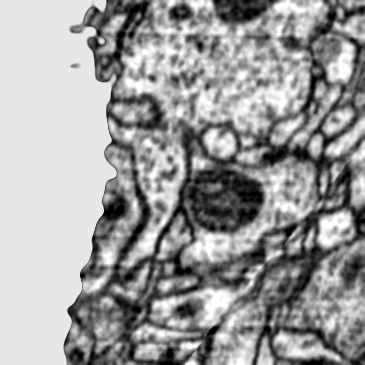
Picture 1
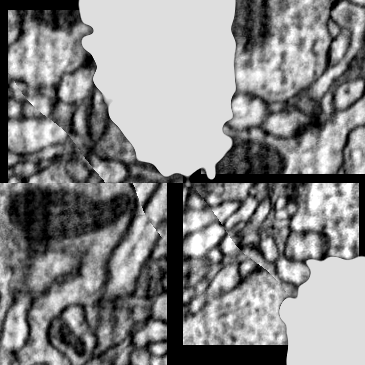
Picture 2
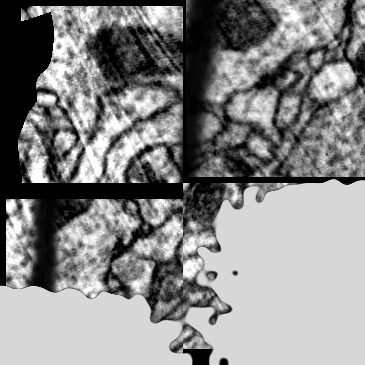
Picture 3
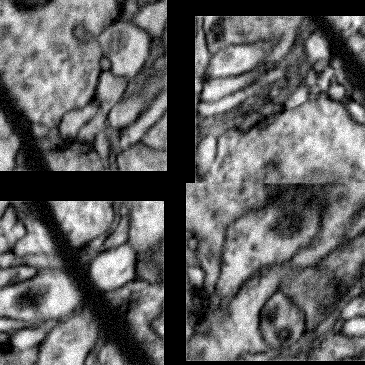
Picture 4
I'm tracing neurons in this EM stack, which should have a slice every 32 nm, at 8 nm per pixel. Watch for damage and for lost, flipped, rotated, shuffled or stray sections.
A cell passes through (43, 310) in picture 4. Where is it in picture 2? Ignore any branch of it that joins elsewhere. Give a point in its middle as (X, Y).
(21, 137)

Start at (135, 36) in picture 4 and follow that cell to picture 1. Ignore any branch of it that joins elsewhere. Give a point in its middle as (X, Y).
(338, 55)

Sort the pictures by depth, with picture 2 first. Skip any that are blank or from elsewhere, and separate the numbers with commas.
2, 3, 1, 4

